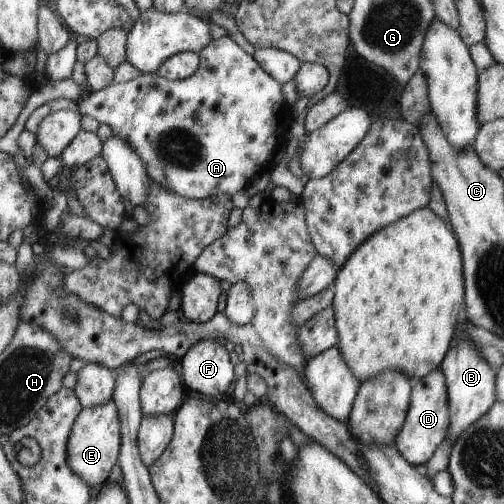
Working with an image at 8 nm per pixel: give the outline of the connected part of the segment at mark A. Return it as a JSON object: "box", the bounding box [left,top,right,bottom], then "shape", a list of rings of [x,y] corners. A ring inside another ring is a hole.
{"box":[76,35,294,200],"shape":[[[225,35],[221,38],[211,40],[199,52],[199,69],[191,77],[184,78],[184,80],[168,80],[167,78],[162,78],[157,73],[141,73],[140,76],[130,81],[117,84],[112,83],[106,88],[91,92],[90,96],[84,95],[82,100],[78,100],[76,104],[82,115],[88,114],[92,118],[96,118],[100,125],[108,125],[112,130],[112,134],[118,134],[118,136],[122,136],[128,142],[136,150],[136,154],[139,154],[140,158],[143,158],[144,166],[147,166],[148,174],[154,182],[165,184],[180,196],[202,200],[203,198],[215,197],[217,194],[234,194],[234,192],[246,188],[248,180],[254,178],[268,164],[268,160],[272,158],[274,150],[280,144],[282,134],[290,128],[290,124],[294,121],[292,105],[286,102],[284,96],[282,96],[282,85],[280,82],[276,82],[276,79],[272,78],[272,75],[268,74],[268,71],[265,71],[253,56],[248,56],[236,44],[233,38]]]}

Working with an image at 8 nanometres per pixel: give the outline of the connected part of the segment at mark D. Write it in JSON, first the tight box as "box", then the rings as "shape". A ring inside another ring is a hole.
{"box":[395,368,451,466],"shape":[[[438,368],[426,377],[415,378],[411,392],[411,406],[408,409],[406,424],[399,434],[395,447],[414,466],[425,464],[442,441],[451,426],[450,394],[447,390],[446,375]]]}

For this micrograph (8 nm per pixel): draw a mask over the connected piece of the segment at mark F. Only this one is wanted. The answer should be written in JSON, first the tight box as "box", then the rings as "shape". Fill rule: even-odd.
{"box":[178,339,234,397],"shape":[[[217,339],[197,342],[178,362],[187,391],[196,390],[206,397],[220,397],[234,382],[234,364],[228,358],[228,350],[218,344]]]}

